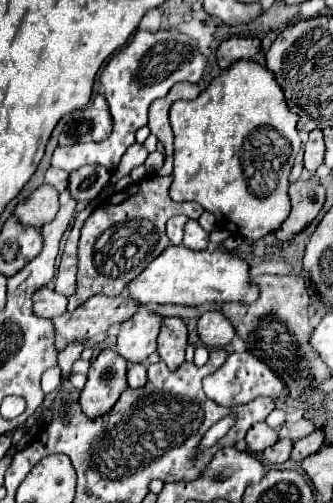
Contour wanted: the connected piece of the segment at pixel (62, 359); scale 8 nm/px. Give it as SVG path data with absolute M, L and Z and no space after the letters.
M84 341L84 343L68 343L68 347L66 347L64 351L58 353L58 365L60 365L60 369L62 369L64 375L72 369L74 361L80 359L80 355L78 355L78 347L84 349L84 347L86 347L86 341Z

